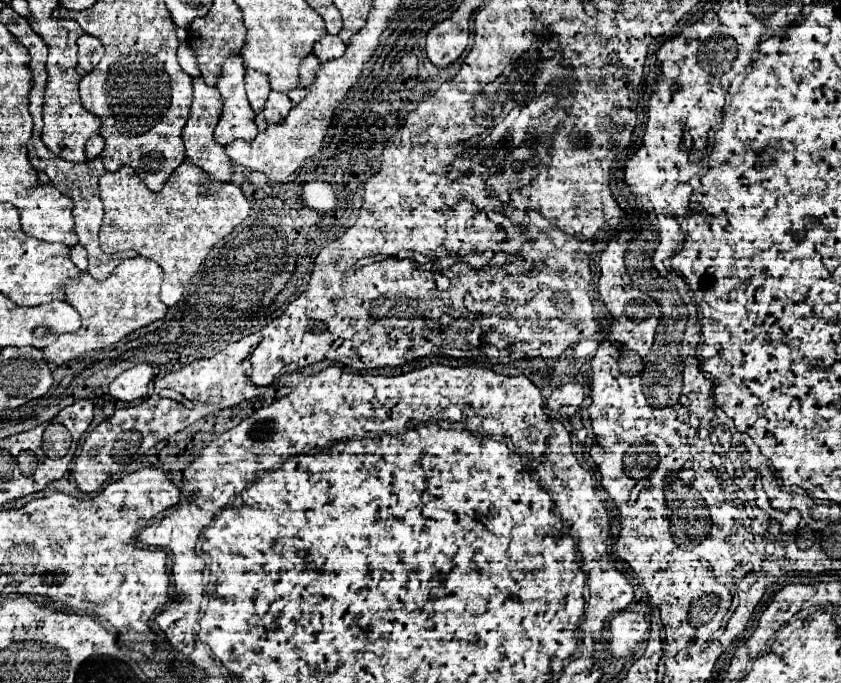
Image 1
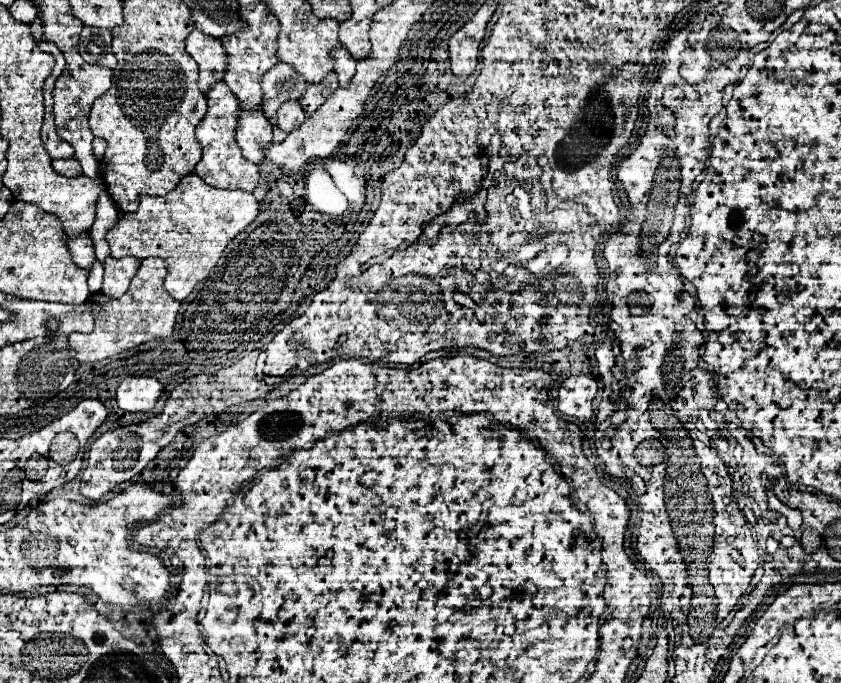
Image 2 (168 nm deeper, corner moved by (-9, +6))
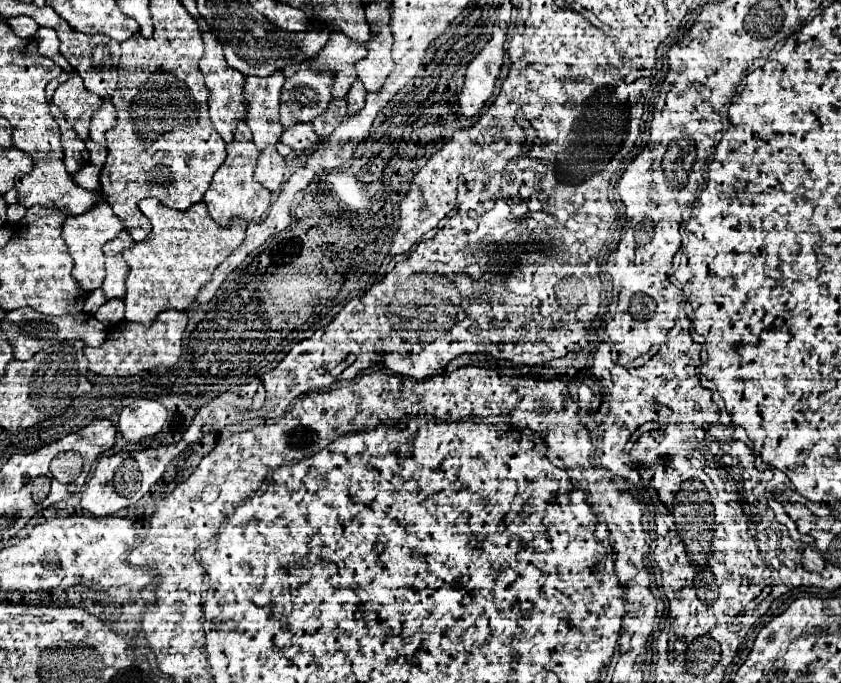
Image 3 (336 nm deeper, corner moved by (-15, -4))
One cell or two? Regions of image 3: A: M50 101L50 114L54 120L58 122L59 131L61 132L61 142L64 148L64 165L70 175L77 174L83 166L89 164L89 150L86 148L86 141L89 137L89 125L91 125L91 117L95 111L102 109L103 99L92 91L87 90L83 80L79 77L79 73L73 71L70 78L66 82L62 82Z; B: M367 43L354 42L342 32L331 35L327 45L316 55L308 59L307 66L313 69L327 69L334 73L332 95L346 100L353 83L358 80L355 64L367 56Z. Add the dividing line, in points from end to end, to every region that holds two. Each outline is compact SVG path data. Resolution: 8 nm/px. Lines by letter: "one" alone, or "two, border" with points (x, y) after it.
A: two, border (50, 103), (54, 103), (59, 108), (77, 136), (85, 142)
B: one

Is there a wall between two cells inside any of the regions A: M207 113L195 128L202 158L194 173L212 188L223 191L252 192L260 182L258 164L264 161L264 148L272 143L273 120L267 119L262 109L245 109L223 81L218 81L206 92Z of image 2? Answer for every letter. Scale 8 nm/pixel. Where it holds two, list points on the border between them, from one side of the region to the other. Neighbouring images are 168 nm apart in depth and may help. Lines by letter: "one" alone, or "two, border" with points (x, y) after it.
A: two, border (240, 107), (237, 111), (236, 125), (233, 131), (234, 139), (242, 154), (257, 165)

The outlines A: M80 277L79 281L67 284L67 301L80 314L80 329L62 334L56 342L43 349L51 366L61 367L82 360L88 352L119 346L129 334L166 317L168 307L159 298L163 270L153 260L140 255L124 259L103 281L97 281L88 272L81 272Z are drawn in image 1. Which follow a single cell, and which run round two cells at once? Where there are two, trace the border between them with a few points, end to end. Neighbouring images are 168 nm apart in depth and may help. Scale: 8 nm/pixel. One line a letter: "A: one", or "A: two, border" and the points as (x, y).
A: one

